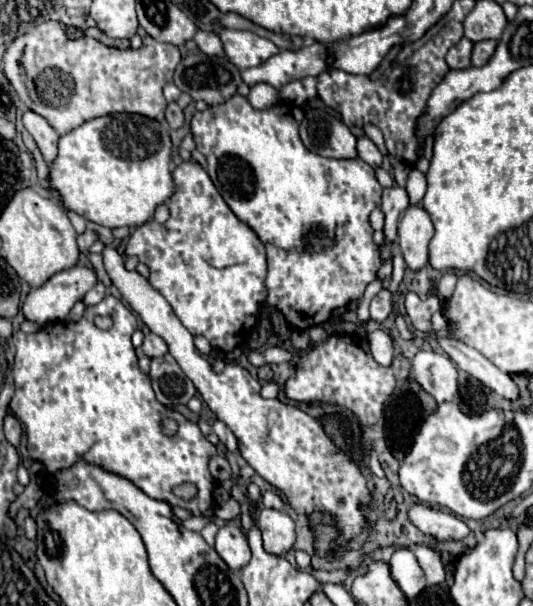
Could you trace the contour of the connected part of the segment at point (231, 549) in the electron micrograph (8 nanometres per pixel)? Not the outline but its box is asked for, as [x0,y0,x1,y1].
[216,524,250,570]

